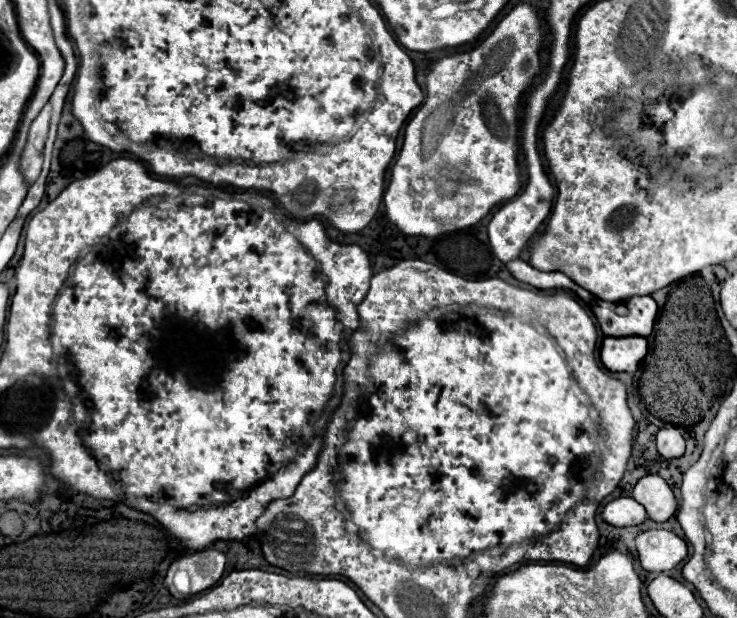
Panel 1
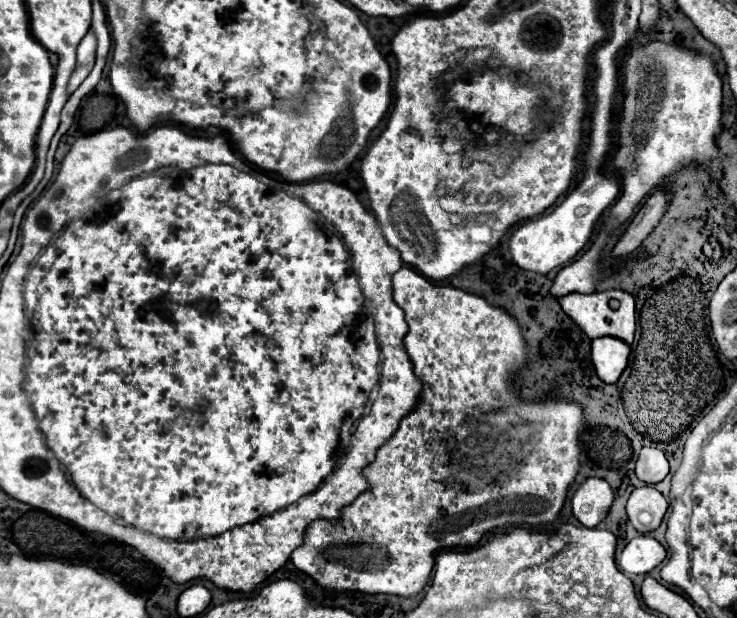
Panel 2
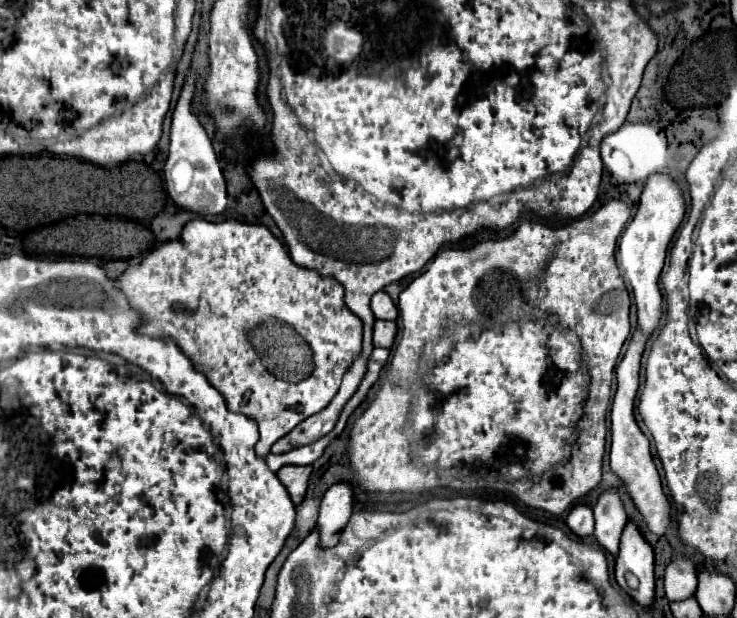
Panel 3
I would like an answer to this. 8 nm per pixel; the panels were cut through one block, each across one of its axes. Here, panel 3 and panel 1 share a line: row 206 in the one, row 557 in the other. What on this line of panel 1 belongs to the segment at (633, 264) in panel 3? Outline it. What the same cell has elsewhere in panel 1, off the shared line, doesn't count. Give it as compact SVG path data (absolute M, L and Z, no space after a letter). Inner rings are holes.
M646 530L636 536L638 562L646 572L664 572L680 564L688 546L682 538L668 530Z

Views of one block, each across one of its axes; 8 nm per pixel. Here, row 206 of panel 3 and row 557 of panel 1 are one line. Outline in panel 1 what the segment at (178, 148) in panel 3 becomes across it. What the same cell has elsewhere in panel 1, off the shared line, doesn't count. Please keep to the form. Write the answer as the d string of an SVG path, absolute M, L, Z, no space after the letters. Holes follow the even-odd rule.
M202 550L202 552L196 552L192 556L178 558L168 568L166 586L168 586L172 596L181 600L183 596L178 592L173 583L176 570L186 570L190 574L192 594L198 594L198 592L214 586L222 578L224 566L226 566L226 556L222 552L216 552L216 550Z

